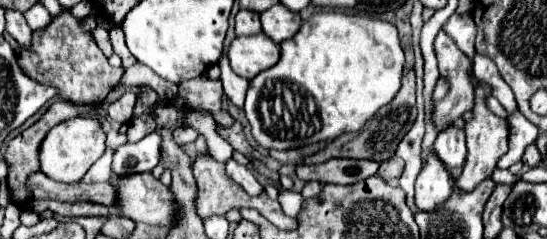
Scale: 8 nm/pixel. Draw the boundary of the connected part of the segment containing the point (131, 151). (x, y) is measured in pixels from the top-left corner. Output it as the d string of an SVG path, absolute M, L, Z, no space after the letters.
M152 132L136 144L124 144L114 152L112 158L112 174L116 178L124 178L130 174L152 172L152 168L160 162L160 134Z

